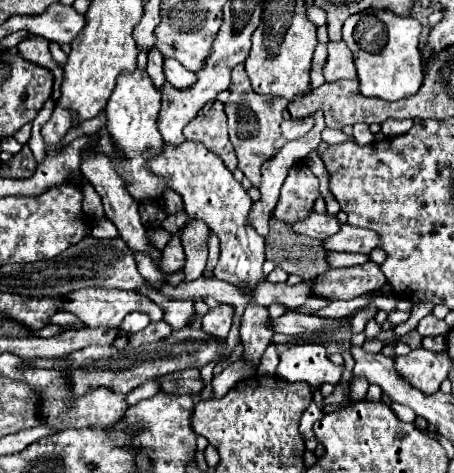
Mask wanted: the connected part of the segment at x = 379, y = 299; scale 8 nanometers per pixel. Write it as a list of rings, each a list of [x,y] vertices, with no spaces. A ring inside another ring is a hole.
[[[370,295],[369,304],[374,304],[378,309],[384,310],[388,314],[396,311],[396,299],[394,296]]]

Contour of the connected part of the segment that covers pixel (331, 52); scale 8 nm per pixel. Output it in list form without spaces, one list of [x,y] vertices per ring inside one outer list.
[[[328,42],[328,60],[324,66],[326,82],[342,80],[342,78],[356,78],[356,68],[352,62],[350,48],[340,42]]]

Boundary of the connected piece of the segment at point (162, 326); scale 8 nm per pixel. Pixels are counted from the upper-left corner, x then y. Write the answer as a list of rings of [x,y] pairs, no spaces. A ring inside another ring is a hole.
[[[164,320],[152,322],[148,328],[130,334],[130,344],[132,346],[140,346],[140,344],[146,344],[146,342],[158,342],[158,340],[162,340],[168,334],[170,334],[170,326]]]

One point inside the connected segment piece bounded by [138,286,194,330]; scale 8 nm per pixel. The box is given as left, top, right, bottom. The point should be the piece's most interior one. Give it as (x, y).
(176, 311)

